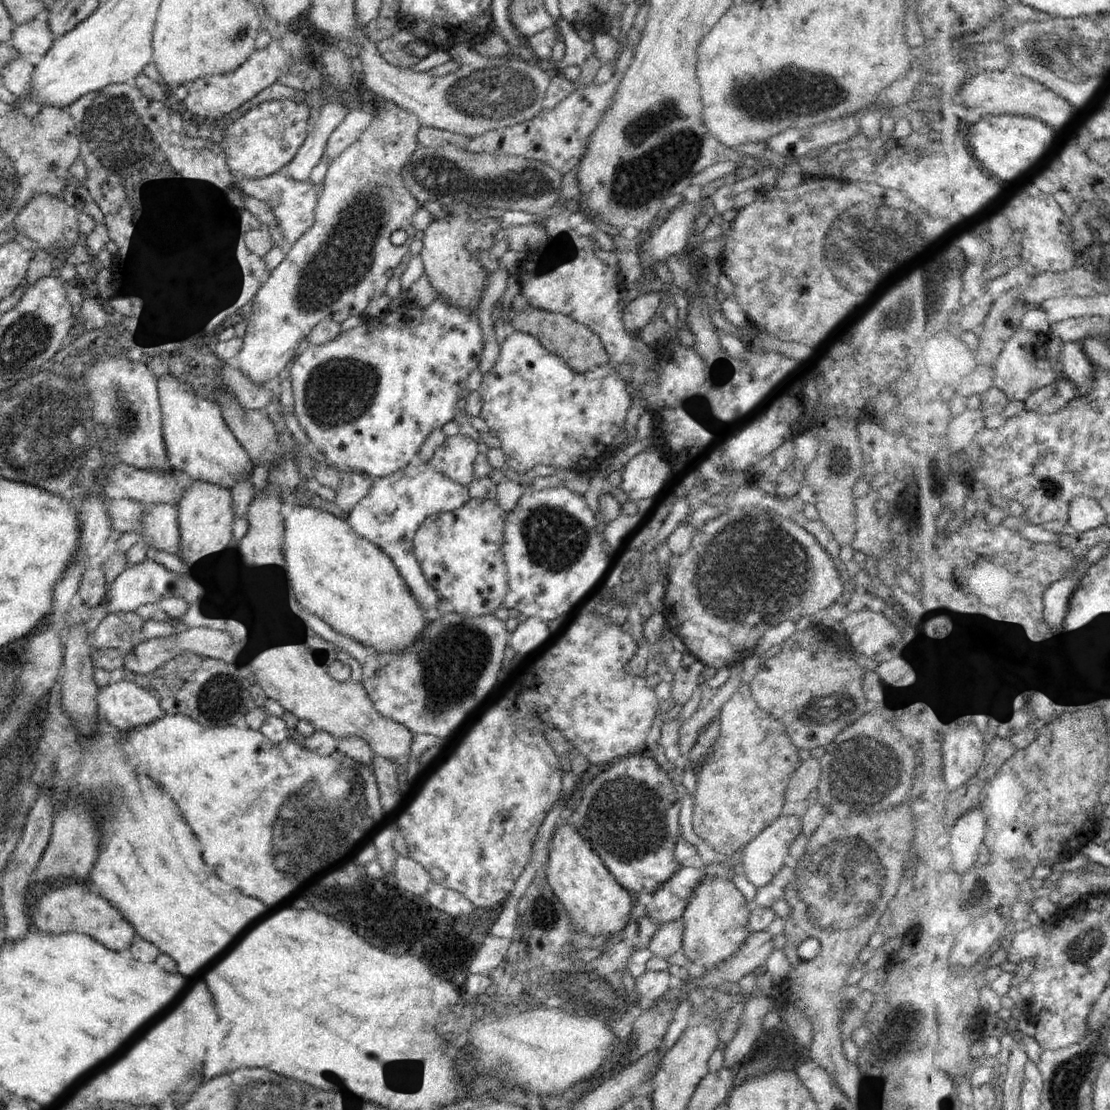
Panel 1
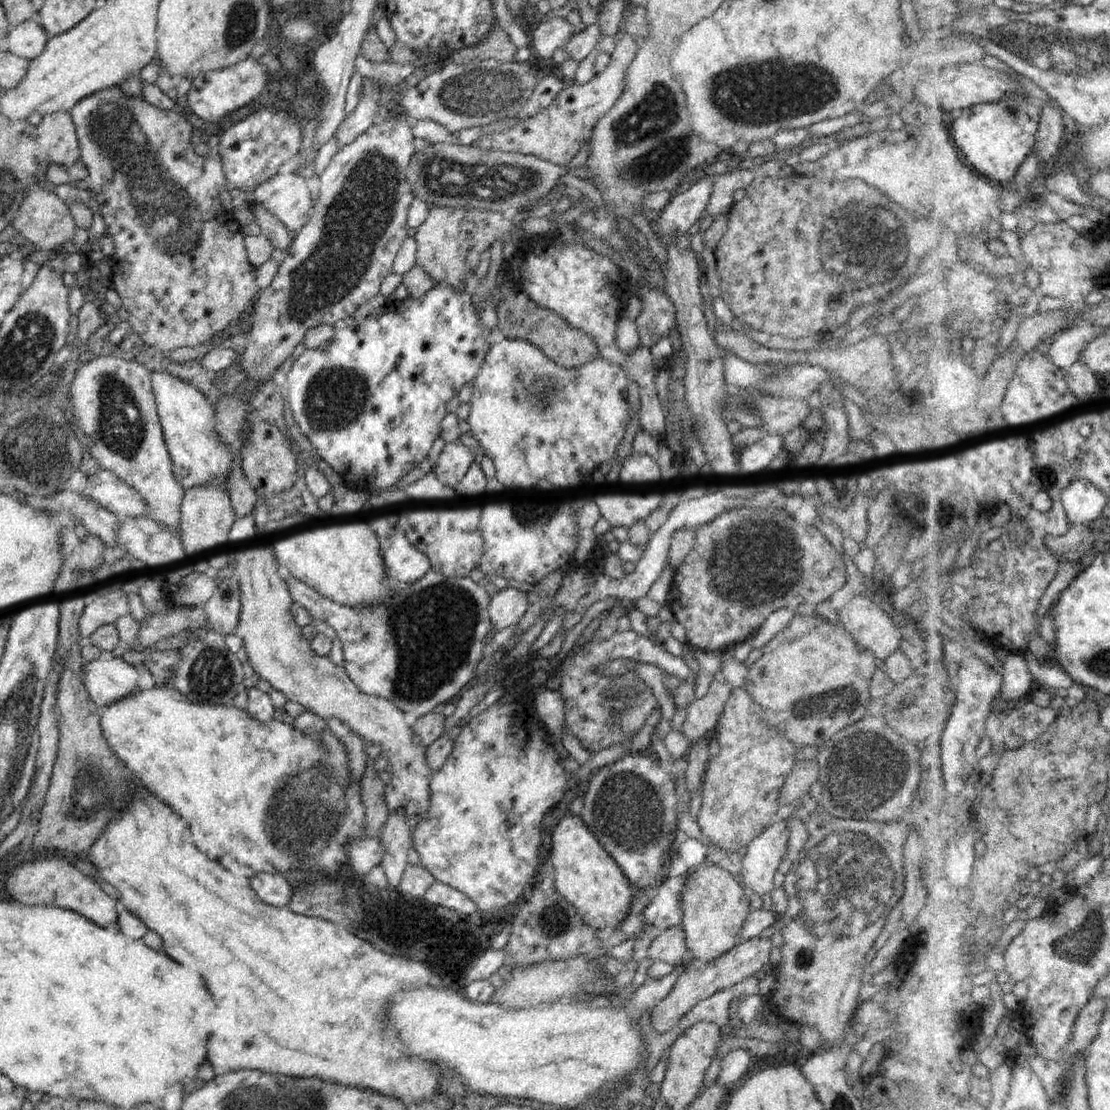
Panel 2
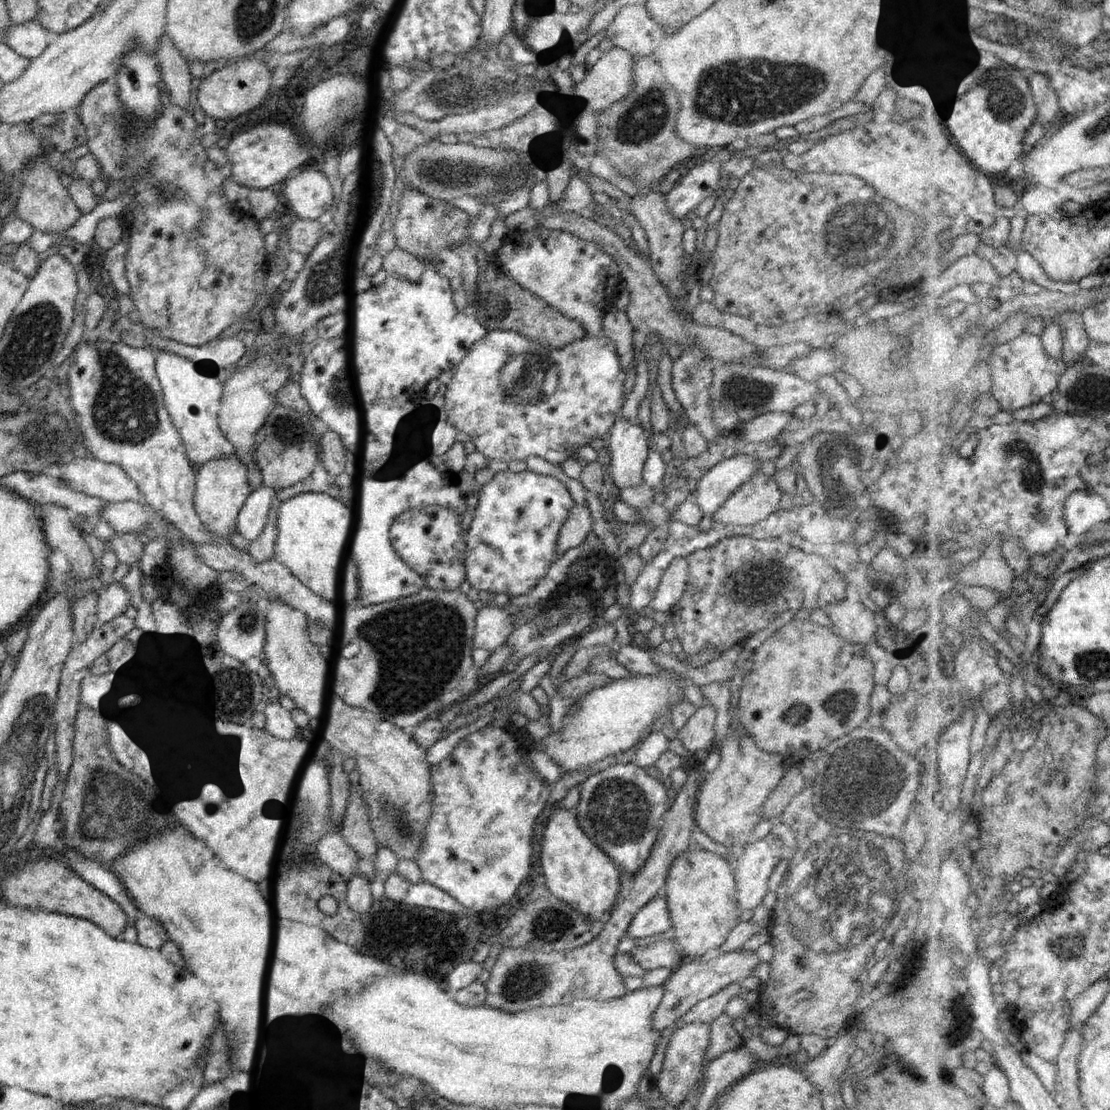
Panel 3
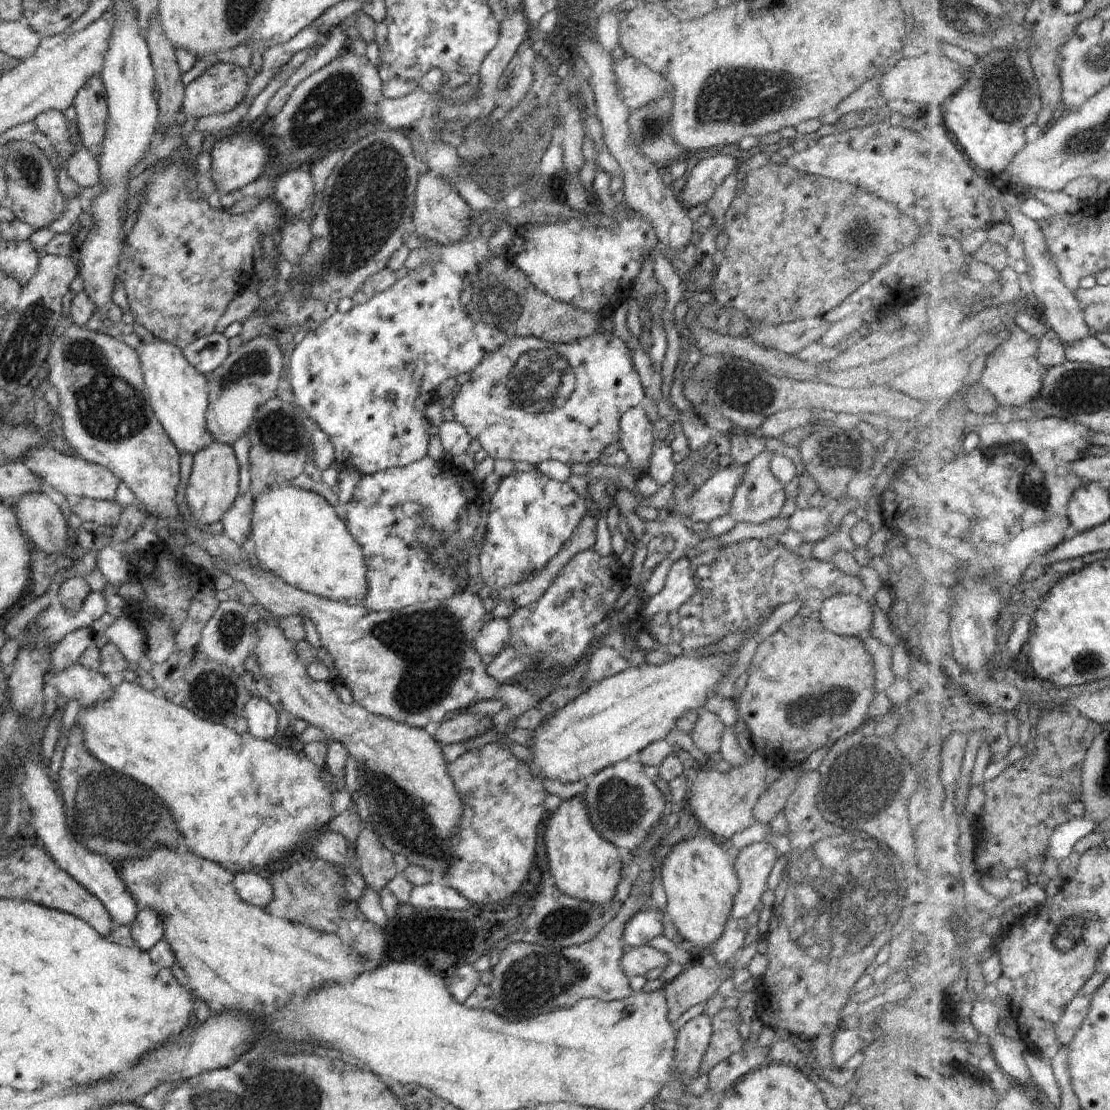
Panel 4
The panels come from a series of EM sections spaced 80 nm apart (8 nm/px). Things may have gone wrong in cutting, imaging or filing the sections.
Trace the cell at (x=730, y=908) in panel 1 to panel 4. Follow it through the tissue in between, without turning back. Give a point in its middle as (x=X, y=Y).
(x=700, y=883)

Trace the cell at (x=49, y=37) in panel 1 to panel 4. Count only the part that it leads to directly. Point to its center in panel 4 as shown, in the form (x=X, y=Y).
(x=16, y=40)

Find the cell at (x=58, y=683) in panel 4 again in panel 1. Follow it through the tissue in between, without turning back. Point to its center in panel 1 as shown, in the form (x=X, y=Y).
(x=125, y=706)

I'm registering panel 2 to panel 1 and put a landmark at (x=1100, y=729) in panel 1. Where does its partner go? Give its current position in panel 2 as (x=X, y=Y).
(x=1102, y=727)

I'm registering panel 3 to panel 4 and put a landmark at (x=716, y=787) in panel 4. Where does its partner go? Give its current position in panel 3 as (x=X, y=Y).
(x=712, y=786)

